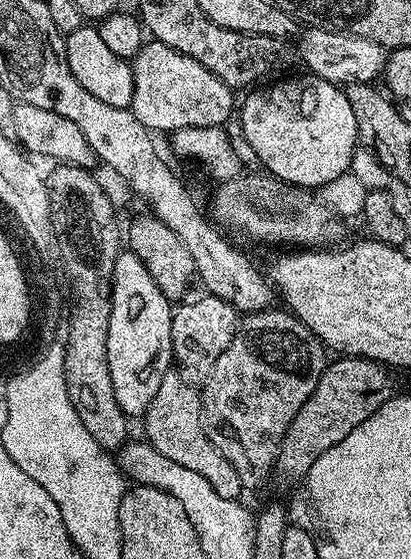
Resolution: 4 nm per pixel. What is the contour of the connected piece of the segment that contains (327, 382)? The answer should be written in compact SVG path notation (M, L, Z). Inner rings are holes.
M337 356L326 365L323 376L319 376L319 384L315 392L299 408L295 420L287 428L287 432L281 441L281 447L277 453L276 477L294 478L300 480L327 452L327 448L335 448L339 440L343 440L367 416L379 412L387 400L395 397L393 390L393 378L388 369L380 362L373 362L370 358L354 358L352 356Z

